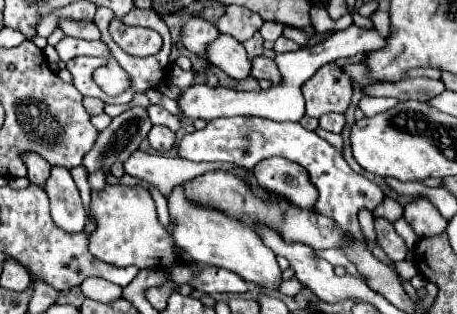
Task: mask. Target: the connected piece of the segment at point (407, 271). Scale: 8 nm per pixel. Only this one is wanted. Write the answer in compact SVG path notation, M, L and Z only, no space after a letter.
M402 260L402 262L394 262L394 266L396 266L396 272L398 272L402 278L406 278L406 280L410 280L410 278L414 278L414 276L418 274L418 270L416 270L416 266L414 266L412 262Z

